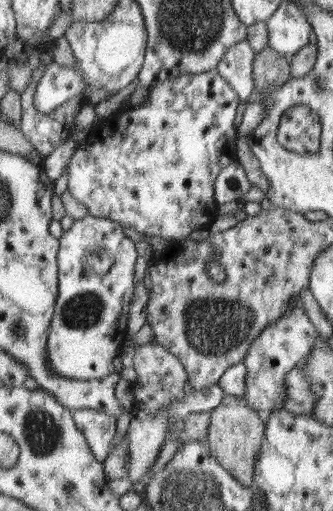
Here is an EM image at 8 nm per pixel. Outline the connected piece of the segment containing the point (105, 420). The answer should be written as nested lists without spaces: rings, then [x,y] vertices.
[[[90,408],[73,410],[74,420],[78,420],[78,428],[86,432],[86,440],[93,455],[105,461],[110,451],[110,444],[116,434],[116,418]]]

